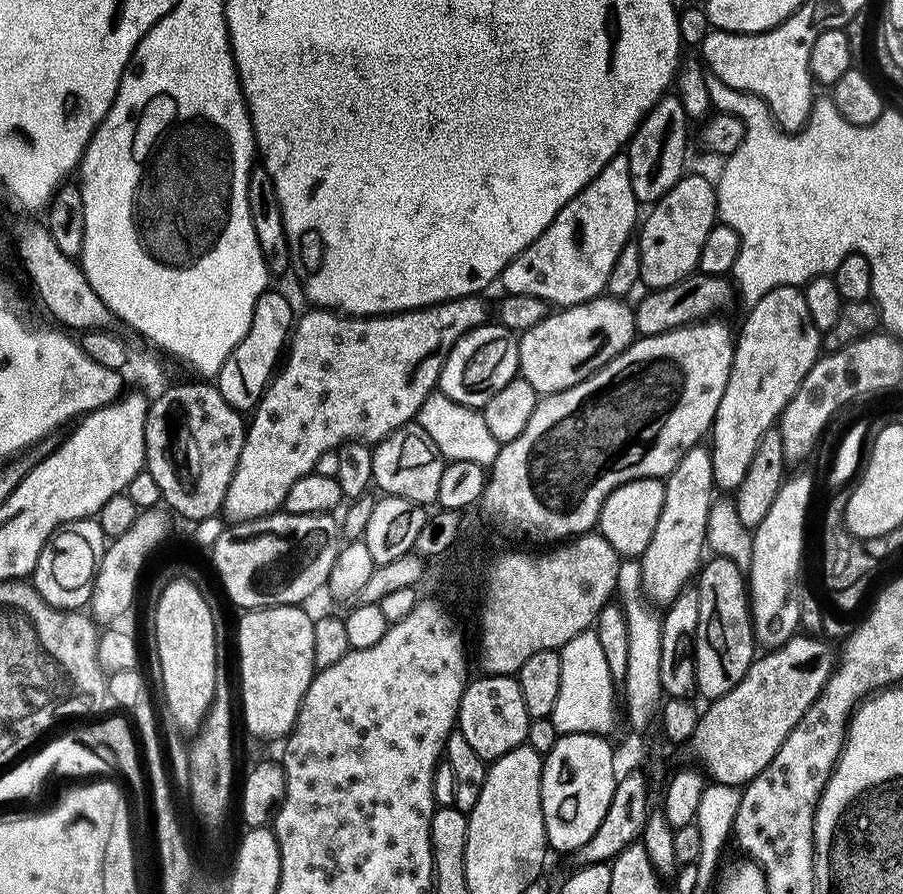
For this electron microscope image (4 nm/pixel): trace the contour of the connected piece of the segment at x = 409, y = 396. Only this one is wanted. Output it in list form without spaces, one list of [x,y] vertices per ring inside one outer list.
[[[480,294],[463,296],[432,304],[429,308],[395,312],[392,316],[345,316],[327,308],[313,307],[301,320],[299,317],[282,363],[251,413],[242,454],[226,490],[223,515],[229,521],[243,522],[279,512],[290,486],[298,482],[298,478],[309,476],[322,454],[348,441],[368,442],[371,436],[389,436],[403,424],[413,423],[421,406],[433,393],[434,382],[440,378],[440,368],[458,338],[479,324],[489,323],[490,304],[488,308],[484,298]]]

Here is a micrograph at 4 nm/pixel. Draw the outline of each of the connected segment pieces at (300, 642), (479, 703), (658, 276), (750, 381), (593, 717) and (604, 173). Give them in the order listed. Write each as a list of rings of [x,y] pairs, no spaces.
[[[294,604],[254,608],[241,615],[244,617],[236,628],[236,644],[240,647],[238,700],[244,703],[245,726],[264,740],[279,741],[292,731],[302,698],[318,671],[314,662],[313,617],[304,610]]]
[[[480,674],[469,679],[464,687],[458,730],[470,742],[470,747],[478,754],[478,758],[491,762],[502,758],[502,754],[510,754],[519,744],[528,739],[529,714],[526,702],[522,699],[522,686],[516,676],[489,676]]]
[[[684,176],[673,183],[671,190],[663,198],[656,201],[647,209],[648,217],[643,217],[638,228],[638,243],[640,257],[642,258],[642,270],[640,271],[640,284],[645,289],[669,288],[678,282],[682,282],[687,276],[693,275],[699,269],[702,245],[706,242],[706,234],[718,222],[716,210],[716,190],[713,181],[704,176]]]
[[[784,284],[781,288],[770,290],[747,311],[744,329],[738,332],[734,340],[730,378],[726,382],[722,402],[718,402],[716,421],[712,423],[710,433],[712,473],[717,489],[735,490],[742,478],[746,478],[746,470],[750,470],[750,458],[754,458],[754,450],[758,450],[762,434],[769,432],[779,421],[782,410],[790,402],[790,398],[794,398],[802,378],[806,378],[822,352],[822,333],[814,326],[810,310],[806,310],[806,298],[799,287]]]
[[[589,630],[578,634],[578,638],[570,638],[563,648],[559,649],[562,662],[562,686],[558,690],[558,702],[554,702],[554,710],[551,720],[554,722],[554,730],[557,734],[594,734],[607,737],[608,732],[616,728],[616,700],[618,704],[618,684],[612,679],[610,666],[606,666],[606,653],[598,643],[595,631]]]
[[[621,154],[616,156],[578,193],[578,195],[574,198],[570,198],[570,202],[566,202],[566,206],[562,206],[562,210],[558,210],[554,222],[550,222],[550,226],[536,241],[530,246],[526,246],[526,250],[522,250],[522,254],[518,254],[508,263],[506,270],[499,279],[499,283],[501,285],[504,284],[503,291],[507,294],[530,294],[534,298],[542,298],[550,306],[559,306],[560,308],[570,308],[573,304],[581,304],[582,302],[593,300],[596,296],[601,295],[601,293],[607,289],[610,270],[614,270],[614,262],[618,262],[618,254],[622,254],[622,250],[633,239],[634,233],[638,228],[638,216],[636,220],[638,202],[634,198],[634,186],[632,182],[630,178],[630,162],[628,161],[627,155]]]

